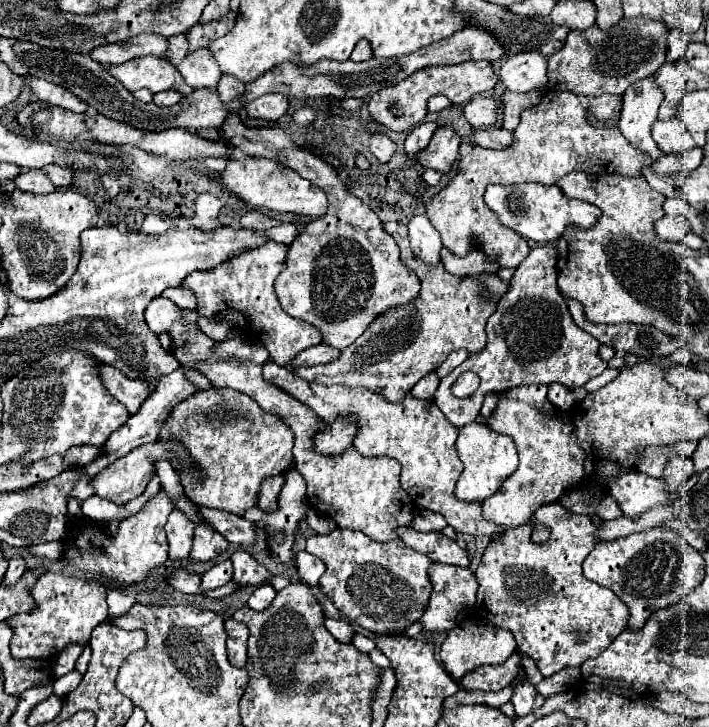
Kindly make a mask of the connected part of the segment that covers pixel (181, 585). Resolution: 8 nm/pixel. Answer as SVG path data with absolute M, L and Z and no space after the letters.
M182 569L172 571L168 577L168 585L182 593L198 593L200 591L200 575L190 575Z

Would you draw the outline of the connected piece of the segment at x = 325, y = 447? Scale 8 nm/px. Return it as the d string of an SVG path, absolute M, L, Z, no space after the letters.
M336 417L332 423L318 419L320 429L312 437L312 449L324 457L340 455L348 447L352 447L354 437L358 435L360 427L350 417Z

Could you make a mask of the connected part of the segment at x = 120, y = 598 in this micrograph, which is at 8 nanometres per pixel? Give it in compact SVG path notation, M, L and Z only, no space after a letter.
M108 589L108 607L110 607L110 615L120 615L126 613L126 609L130 609L134 605L134 597L128 597L124 593L120 593L118 589Z

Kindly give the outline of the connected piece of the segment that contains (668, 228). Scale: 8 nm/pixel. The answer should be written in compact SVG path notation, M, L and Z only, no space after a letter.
M664 215L654 223L654 233L662 241L682 241L684 235L690 231L690 223L684 217L668 217Z

